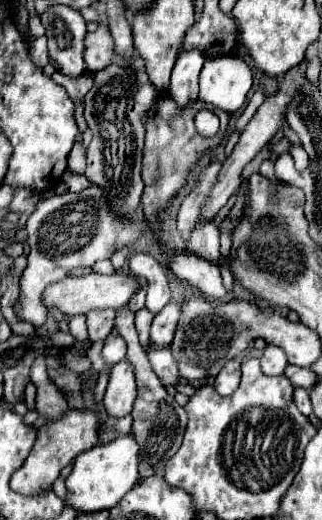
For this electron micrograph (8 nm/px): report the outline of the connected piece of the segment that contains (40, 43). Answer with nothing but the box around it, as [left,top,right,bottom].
[29,35,49,68]

